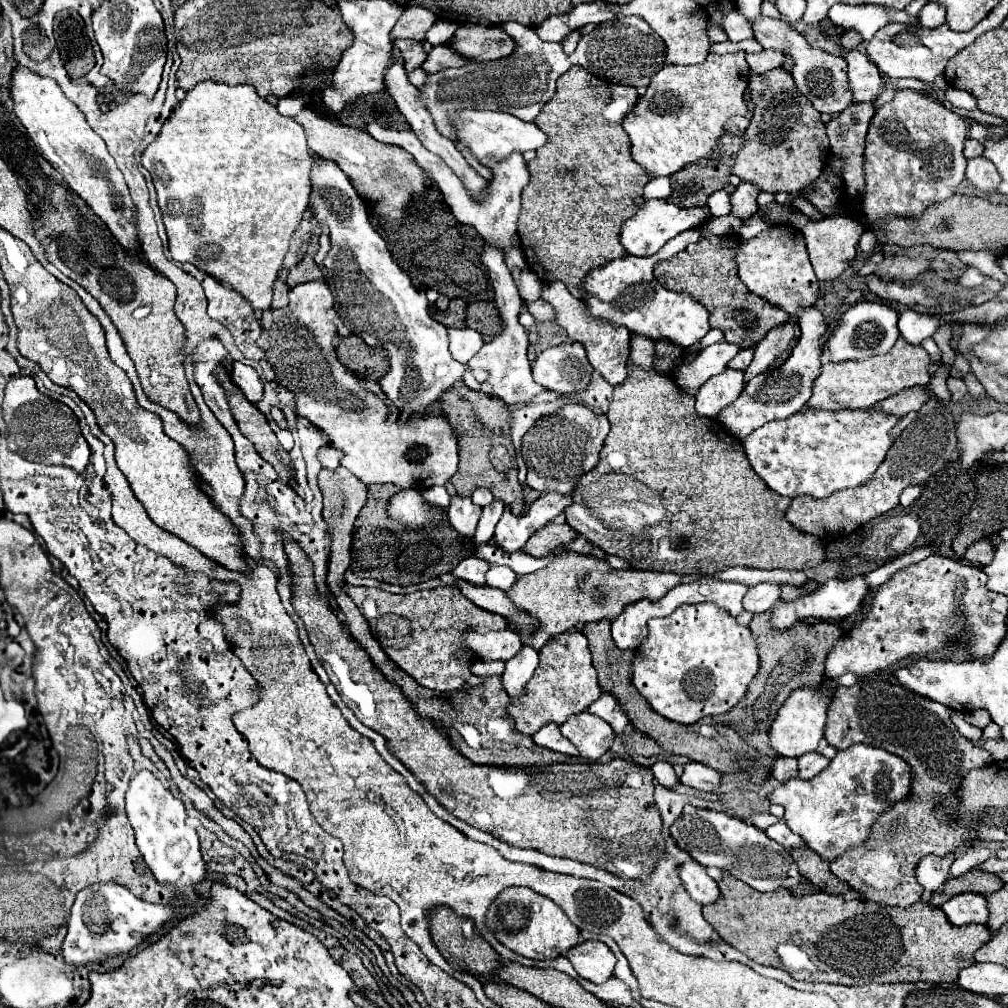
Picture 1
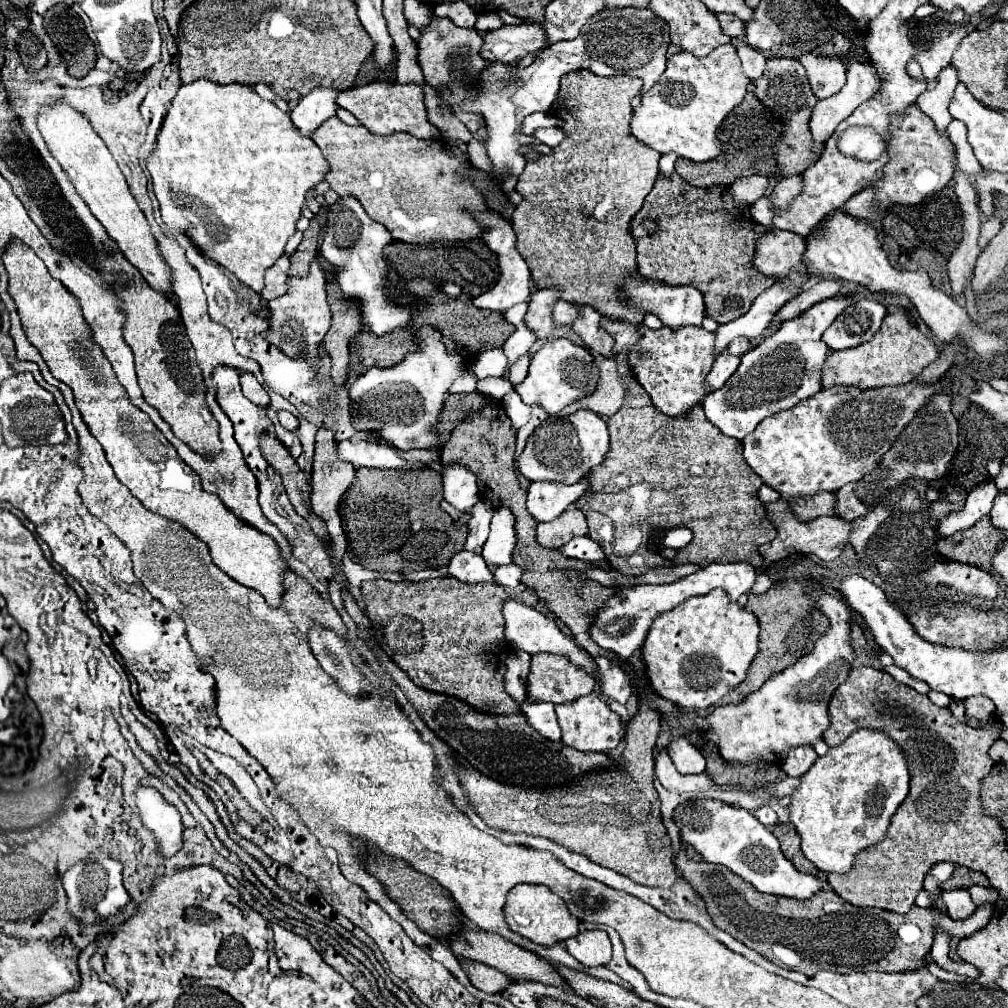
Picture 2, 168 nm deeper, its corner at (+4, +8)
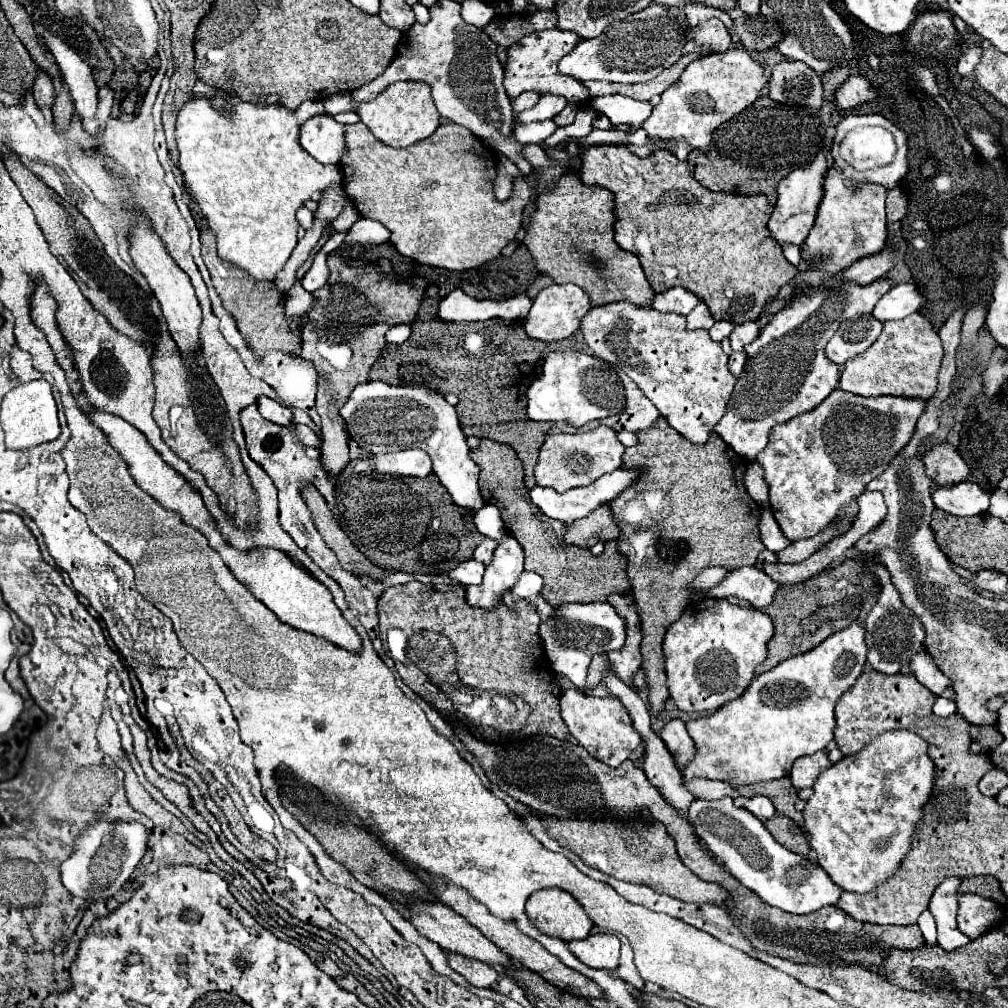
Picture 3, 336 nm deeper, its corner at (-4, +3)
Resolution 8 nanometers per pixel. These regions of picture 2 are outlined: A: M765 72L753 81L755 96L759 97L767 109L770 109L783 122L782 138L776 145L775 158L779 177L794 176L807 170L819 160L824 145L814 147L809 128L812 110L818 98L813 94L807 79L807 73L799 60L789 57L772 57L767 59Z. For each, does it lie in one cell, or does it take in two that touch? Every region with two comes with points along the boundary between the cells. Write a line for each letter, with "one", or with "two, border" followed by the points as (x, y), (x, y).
A: one

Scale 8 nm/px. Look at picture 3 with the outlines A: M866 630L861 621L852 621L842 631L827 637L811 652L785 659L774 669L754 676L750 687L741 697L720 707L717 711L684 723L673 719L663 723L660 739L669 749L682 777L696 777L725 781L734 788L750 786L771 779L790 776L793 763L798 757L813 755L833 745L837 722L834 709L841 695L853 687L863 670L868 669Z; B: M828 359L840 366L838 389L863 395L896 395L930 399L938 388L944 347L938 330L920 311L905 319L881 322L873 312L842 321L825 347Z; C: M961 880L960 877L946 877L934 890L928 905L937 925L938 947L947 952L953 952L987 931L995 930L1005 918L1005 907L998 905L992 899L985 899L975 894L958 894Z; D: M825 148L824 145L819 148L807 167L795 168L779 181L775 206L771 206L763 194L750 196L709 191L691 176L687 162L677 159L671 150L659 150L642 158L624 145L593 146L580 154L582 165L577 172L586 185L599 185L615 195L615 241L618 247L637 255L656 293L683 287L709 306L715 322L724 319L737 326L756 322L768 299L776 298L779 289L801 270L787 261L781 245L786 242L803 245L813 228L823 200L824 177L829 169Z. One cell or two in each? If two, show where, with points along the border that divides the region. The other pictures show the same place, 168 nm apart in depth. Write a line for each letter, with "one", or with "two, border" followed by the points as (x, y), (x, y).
A: two, border (686, 723), (685, 728), (696, 746), (696, 751), (690, 763), (680, 769)
B: two, border (883, 322), (882, 330), (874, 341), (865, 350), (852, 356), (840, 366)
C: two, border (958, 894), (956, 925), (970, 939)
D: two, border (774, 206), (767, 226), (770, 234), (781, 244)

